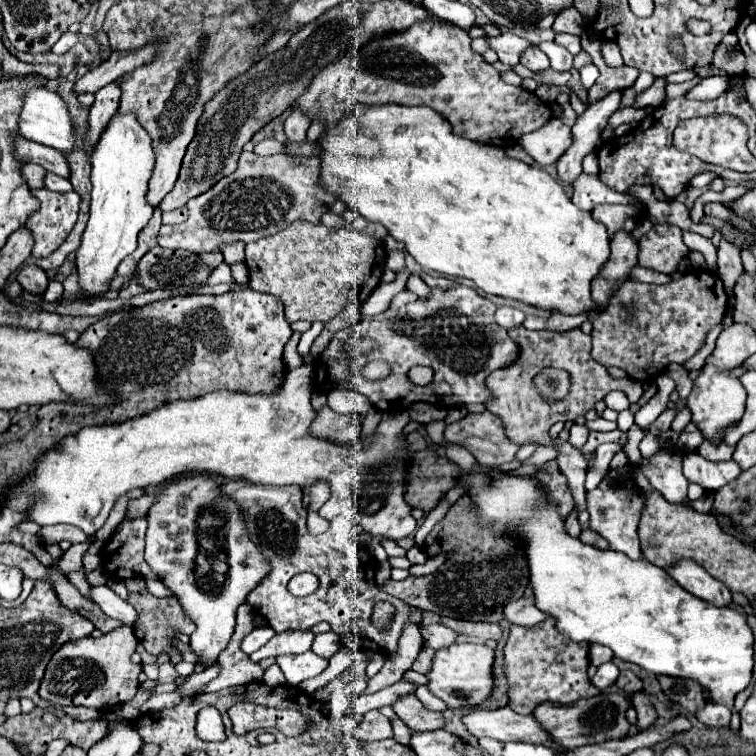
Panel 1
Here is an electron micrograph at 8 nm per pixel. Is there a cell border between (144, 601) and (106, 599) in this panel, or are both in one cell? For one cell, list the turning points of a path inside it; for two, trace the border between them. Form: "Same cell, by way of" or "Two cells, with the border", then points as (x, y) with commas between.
Two cells, with the border (127, 601), (129, 602), (129, 604), (132, 604), (132, 606), (134, 606), (138, 614), (138, 620), (135, 626), (132, 627)

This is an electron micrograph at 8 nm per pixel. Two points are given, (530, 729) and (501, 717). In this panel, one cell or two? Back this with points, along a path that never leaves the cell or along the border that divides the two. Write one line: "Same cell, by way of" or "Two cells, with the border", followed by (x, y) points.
Same cell, by way of (502, 725)

